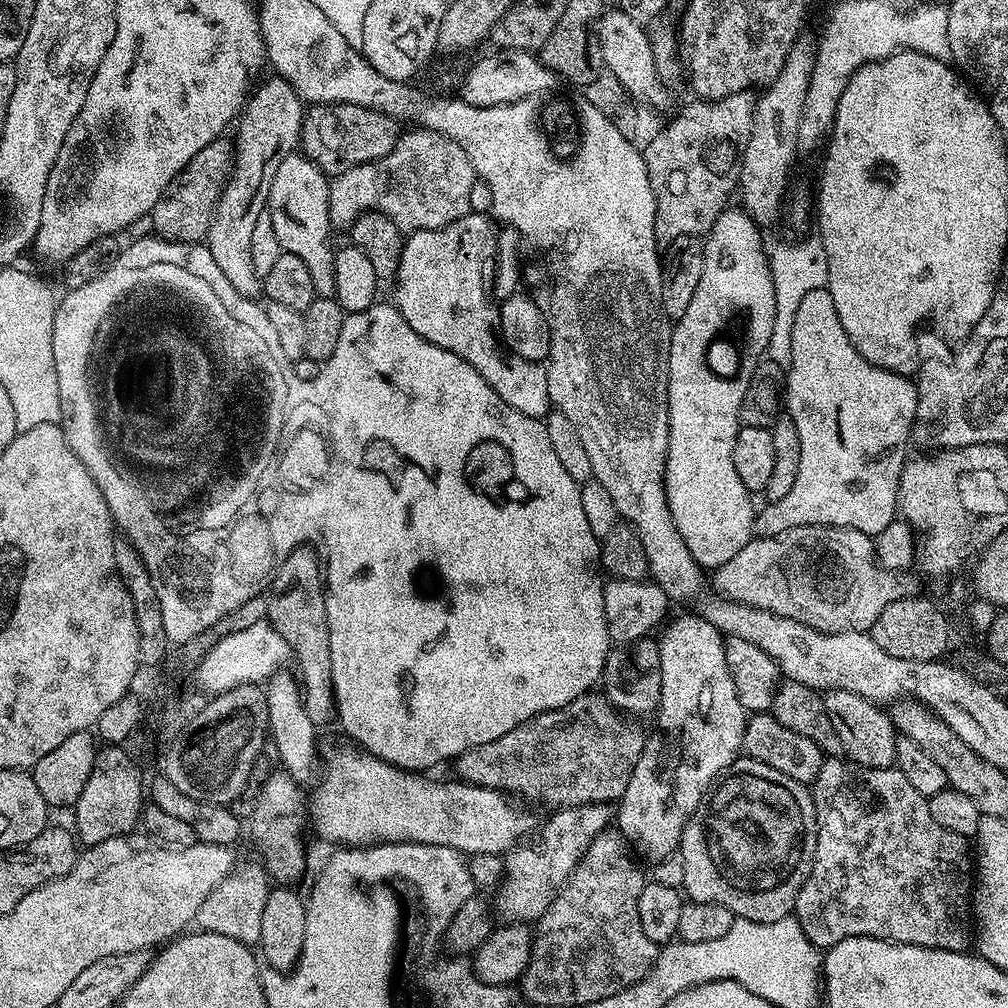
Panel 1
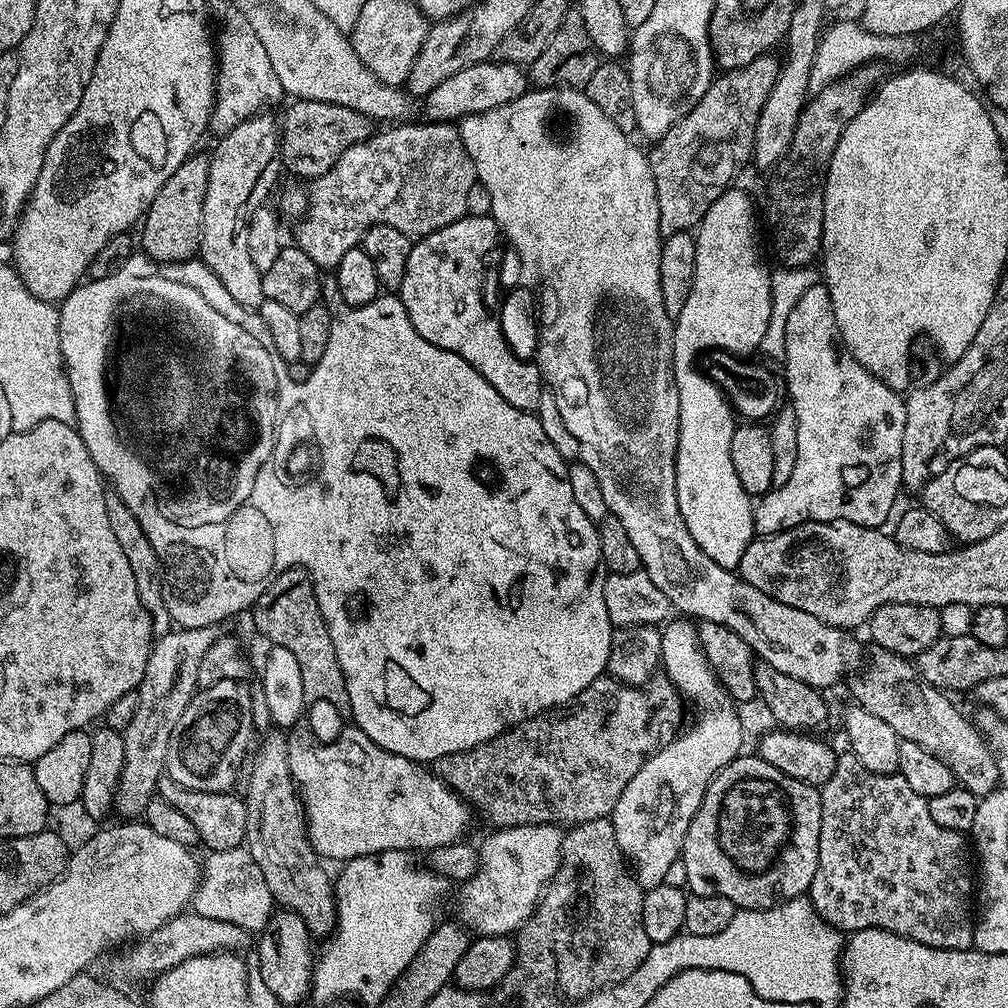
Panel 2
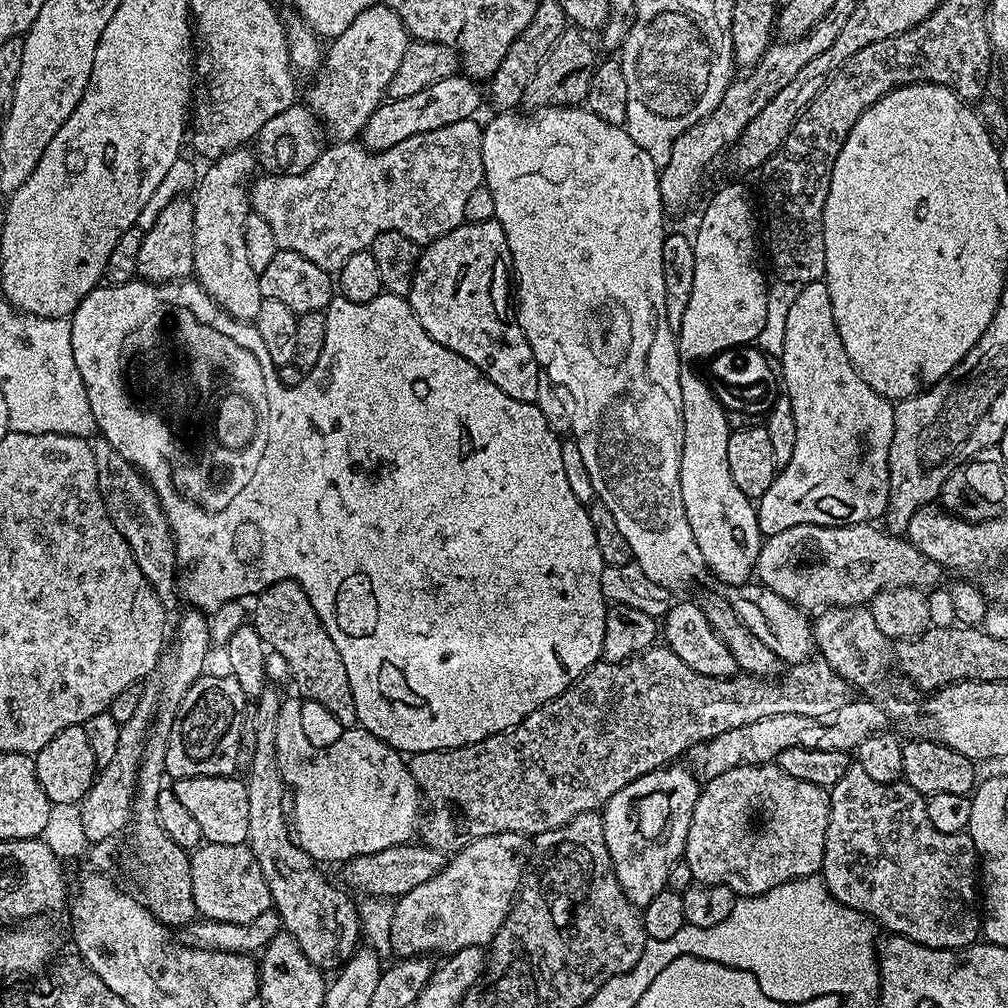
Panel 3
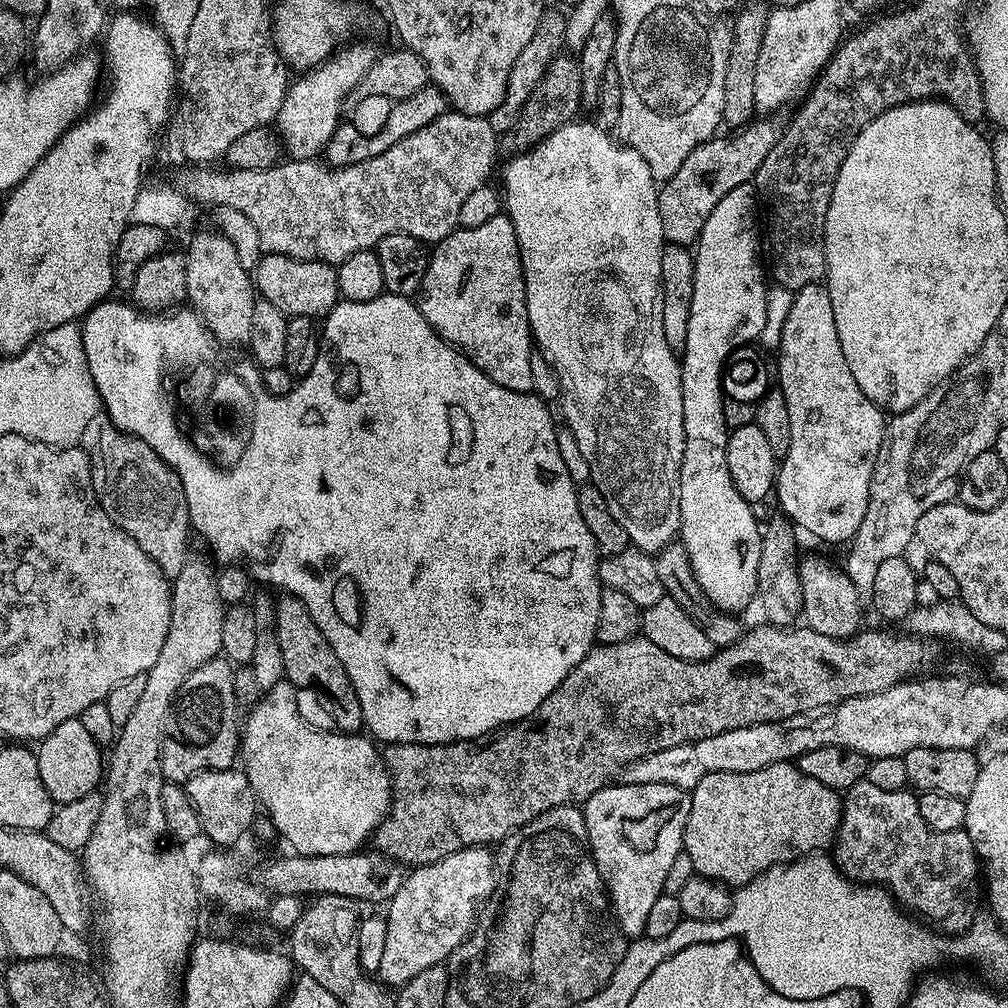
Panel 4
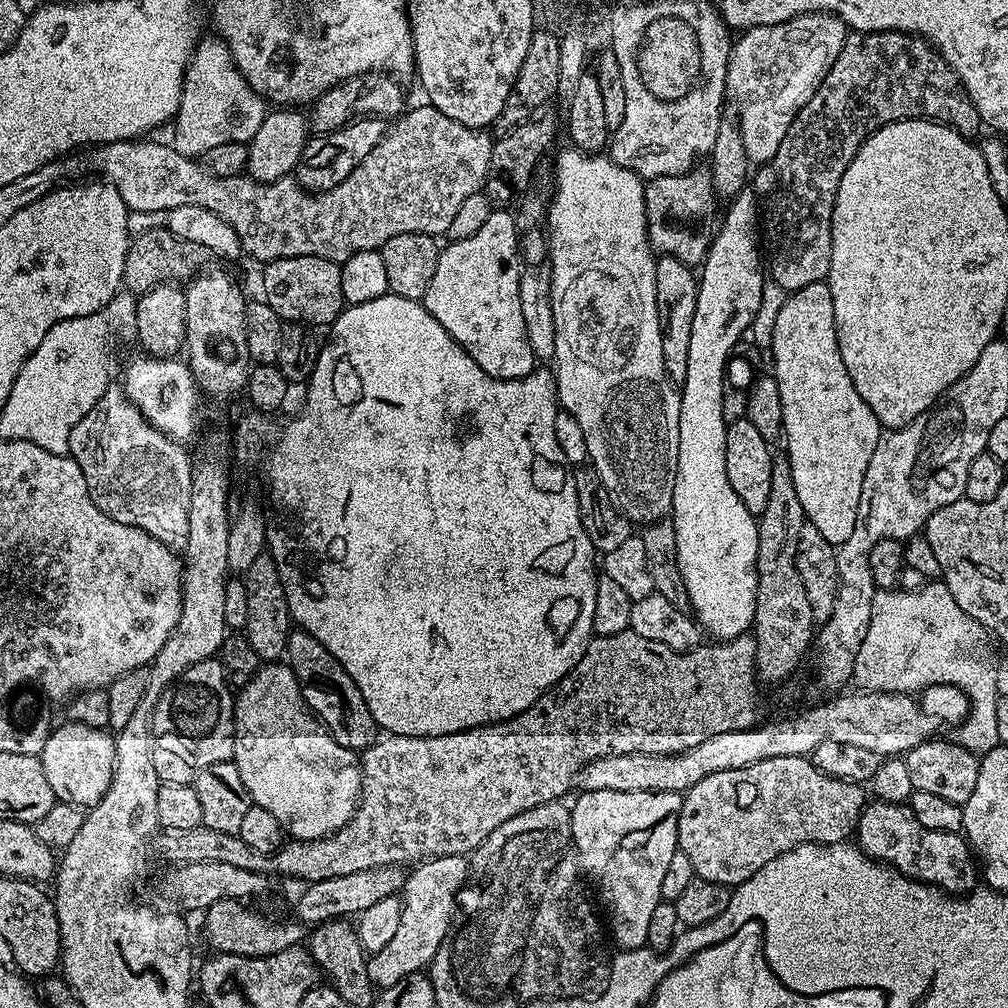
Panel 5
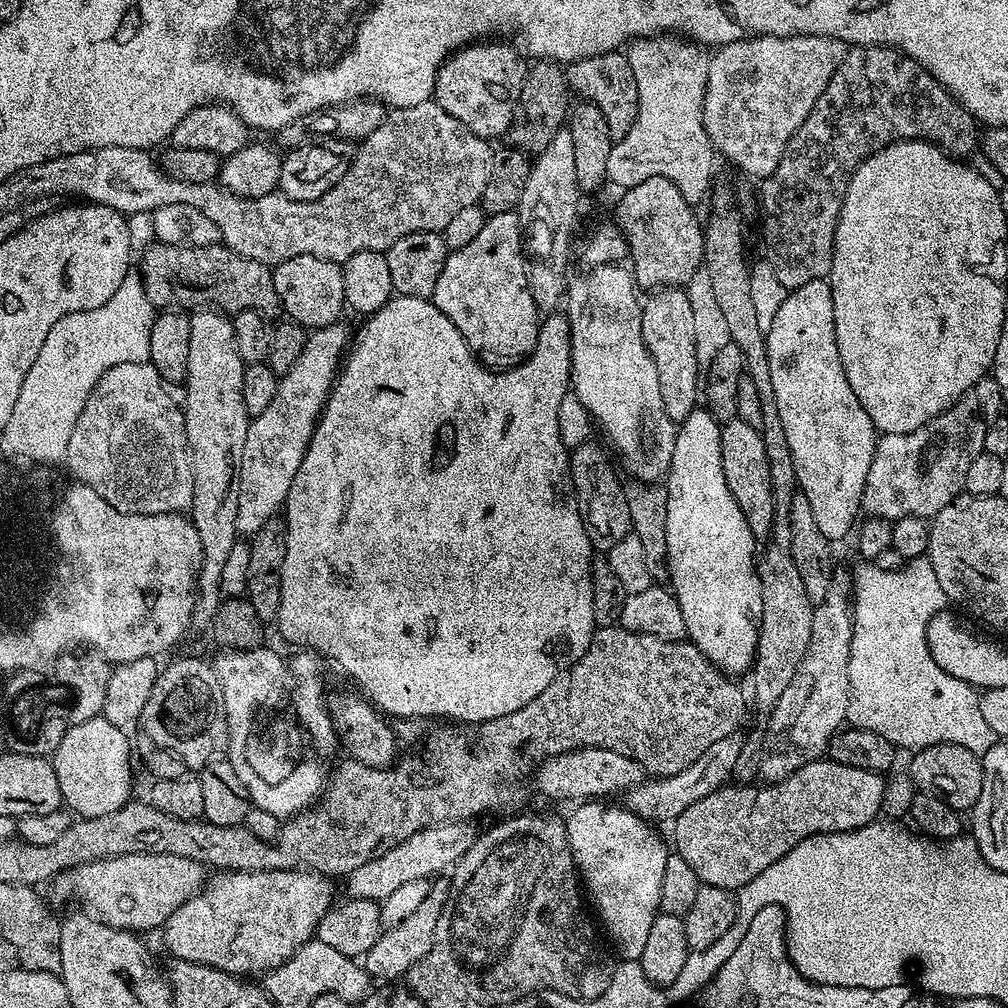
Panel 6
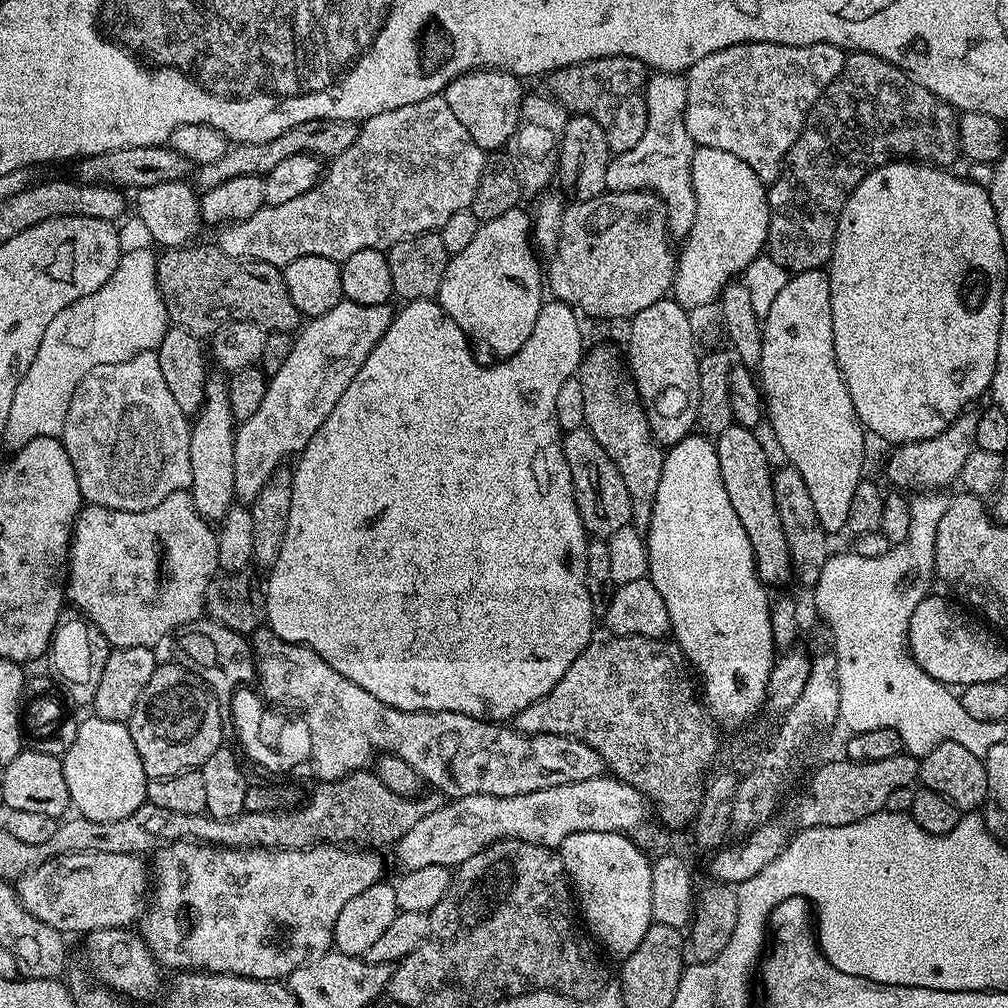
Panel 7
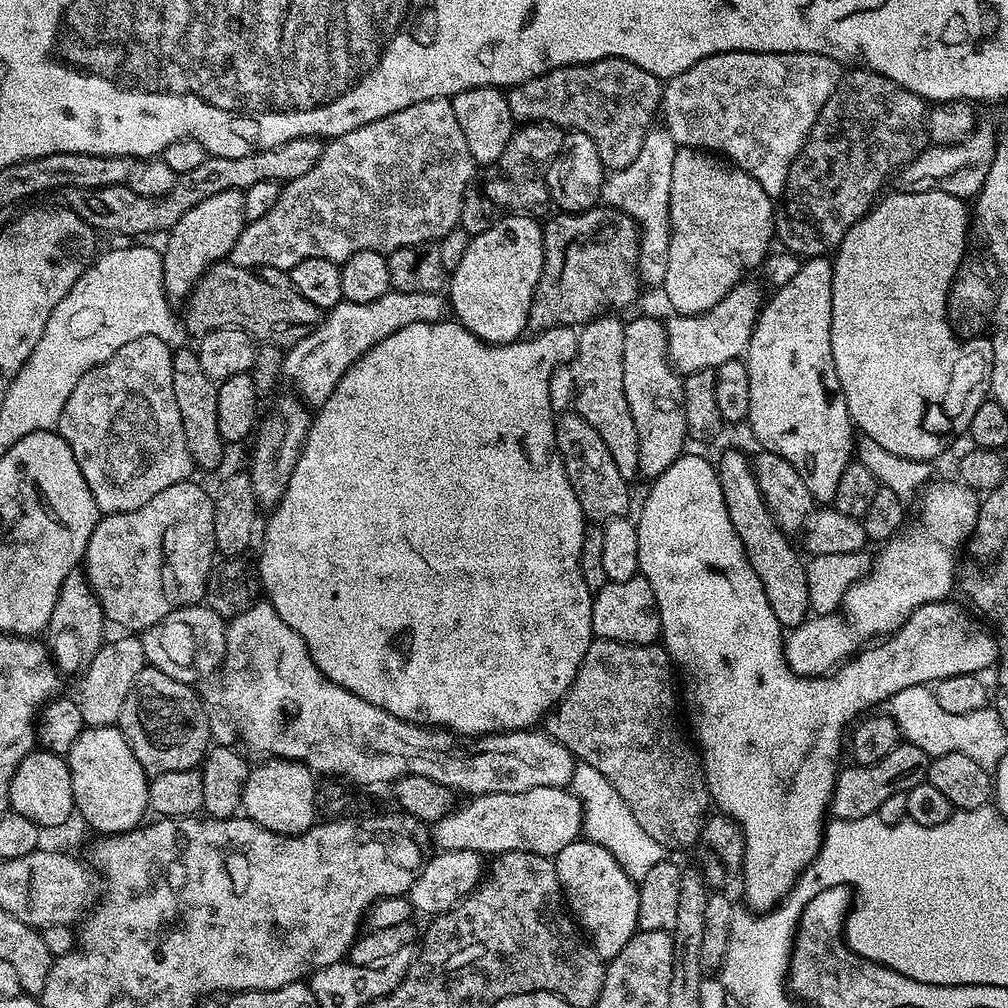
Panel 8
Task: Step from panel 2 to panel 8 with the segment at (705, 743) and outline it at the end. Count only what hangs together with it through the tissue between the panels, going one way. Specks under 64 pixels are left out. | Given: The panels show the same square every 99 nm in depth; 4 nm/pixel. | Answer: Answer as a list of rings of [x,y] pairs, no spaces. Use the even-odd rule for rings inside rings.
[[[583,838],[570,842],[570,846],[562,846],[554,863],[569,913],[601,960],[613,960],[638,931],[640,890],[637,881],[626,874],[610,850]]]

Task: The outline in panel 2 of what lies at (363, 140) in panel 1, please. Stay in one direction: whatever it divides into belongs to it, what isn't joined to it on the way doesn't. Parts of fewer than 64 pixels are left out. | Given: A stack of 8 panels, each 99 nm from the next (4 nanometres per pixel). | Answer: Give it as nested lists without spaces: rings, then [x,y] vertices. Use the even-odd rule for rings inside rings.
[[[296,100],[288,108],[280,124],[280,159],[283,167],[293,172],[293,177],[311,182],[326,174],[346,154],[350,146],[360,144],[373,135],[374,124],[367,116],[346,106],[330,102]],[[300,176],[305,176],[300,177]]]

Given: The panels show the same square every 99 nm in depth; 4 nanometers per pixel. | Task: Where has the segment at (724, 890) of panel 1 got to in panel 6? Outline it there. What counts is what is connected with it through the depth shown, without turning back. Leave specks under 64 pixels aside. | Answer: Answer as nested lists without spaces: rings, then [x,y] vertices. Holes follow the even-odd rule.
[[[821,758],[794,770],[782,781],[765,783],[760,786],[764,788],[758,789],[753,796],[748,784],[729,782],[714,794],[706,794],[702,802],[694,802],[694,806],[678,814],[671,825],[671,843],[675,855],[690,862],[701,884],[739,890],[746,886],[746,882],[758,878],[766,866],[774,866],[778,858],[794,850],[794,846],[806,838],[827,832],[849,832],[871,824],[881,815],[884,781],[885,777],[879,772],[858,770],[858,766],[842,766],[833,760]]]

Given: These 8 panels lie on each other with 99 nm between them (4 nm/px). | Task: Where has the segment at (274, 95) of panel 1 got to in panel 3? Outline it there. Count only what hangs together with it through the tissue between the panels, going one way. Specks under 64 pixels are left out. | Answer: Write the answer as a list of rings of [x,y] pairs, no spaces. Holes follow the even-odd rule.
[[[243,146],[227,152],[207,165],[204,177],[196,184],[196,196],[191,197],[194,210],[194,280],[200,288],[218,304],[226,314],[236,320],[255,321],[258,306],[262,306],[264,295],[260,289],[260,277],[250,266],[246,254],[246,218],[250,211],[250,185],[258,172],[258,161],[251,147]]]

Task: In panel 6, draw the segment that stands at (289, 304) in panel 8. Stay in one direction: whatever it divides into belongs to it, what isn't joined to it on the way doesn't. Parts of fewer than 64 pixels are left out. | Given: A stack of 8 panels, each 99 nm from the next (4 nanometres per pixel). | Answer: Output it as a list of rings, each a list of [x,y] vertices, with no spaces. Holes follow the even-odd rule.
[[[152,242],[144,257],[139,257],[138,271],[142,286],[146,286],[146,298],[156,310],[204,310],[215,306],[225,314],[235,314],[252,308],[269,318],[279,317],[282,312],[272,268],[225,248],[223,243],[179,248]]]

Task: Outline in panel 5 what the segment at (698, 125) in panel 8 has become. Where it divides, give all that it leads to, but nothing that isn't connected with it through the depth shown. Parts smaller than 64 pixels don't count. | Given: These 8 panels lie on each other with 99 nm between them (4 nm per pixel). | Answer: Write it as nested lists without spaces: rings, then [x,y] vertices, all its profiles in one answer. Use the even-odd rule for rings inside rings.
[[[807,12],[781,24],[749,28],[735,37],[728,59],[724,95],[730,108],[736,111],[734,121],[741,130],[745,154],[753,165],[765,164],[770,158],[774,158],[774,154],[778,154],[778,146],[782,146],[786,130],[790,130],[802,106],[806,106],[806,102],[814,98],[818,86],[822,86],[822,78],[830,74],[830,66],[834,66],[838,54],[842,54],[844,39],[849,34],[848,25],[843,24],[840,17],[830,12]]]

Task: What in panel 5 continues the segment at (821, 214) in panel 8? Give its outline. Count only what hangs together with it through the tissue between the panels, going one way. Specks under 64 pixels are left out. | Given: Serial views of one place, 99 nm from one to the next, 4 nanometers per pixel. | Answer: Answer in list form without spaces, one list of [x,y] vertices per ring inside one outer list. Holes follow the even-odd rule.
[[[852,32],[844,39],[842,54],[838,54],[834,66],[830,66],[830,74],[826,74],[826,78],[822,78],[822,86],[818,86],[814,98],[810,98],[810,102],[806,102],[806,106],[802,106],[802,110],[794,118],[790,130],[786,130],[786,138],[782,138],[782,146],[778,146],[778,154],[774,154],[774,158],[770,158],[765,164],[759,165],[750,180],[751,191],[756,193],[756,202],[762,221],[764,250],[767,261],[768,258],[770,260],[770,262],[768,261],[768,274],[773,283],[782,286],[786,292],[794,293],[804,286],[823,283],[827,279],[830,254],[832,253],[832,211],[836,205],[836,195],[838,194],[838,186],[842,182],[842,174],[846,174],[846,166],[850,166],[854,154],[858,154],[858,150],[869,136],[874,135],[882,126],[903,120],[936,120],[939,124],[949,124],[951,128],[956,128],[962,135],[969,138],[975,137],[975,132],[981,131],[982,128],[978,110],[974,106],[974,102],[970,102],[967,93],[961,88],[956,71],[919,34],[911,32]]]

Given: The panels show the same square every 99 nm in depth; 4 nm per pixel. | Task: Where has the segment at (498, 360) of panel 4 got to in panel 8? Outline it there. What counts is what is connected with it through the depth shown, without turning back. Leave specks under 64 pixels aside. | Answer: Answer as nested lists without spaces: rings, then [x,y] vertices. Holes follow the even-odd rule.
[[[501,216],[490,230],[469,239],[462,262],[451,269],[446,284],[451,315],[483,343],[510,344],[521,339],[528,328],[530,306],[543,265],[543,227],[530,216]]]

